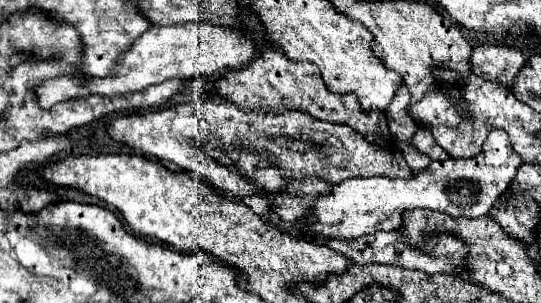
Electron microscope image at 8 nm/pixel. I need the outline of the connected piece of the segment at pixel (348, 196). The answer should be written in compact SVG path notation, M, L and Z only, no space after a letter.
M491 129L481 153L475 157L449 157L447 161L431 161L427 169L413 173L409 179L359 177L335 185L331 195L317 199L315 209L305 221L299 223L299 227L303 231L315 231L325 237L355 239L367 233L399 229L403 213L417 207L441 211L451 217L483 217L491 211L493 203L507 191L521 165L523 159L511 147L509 135L503 129Z

